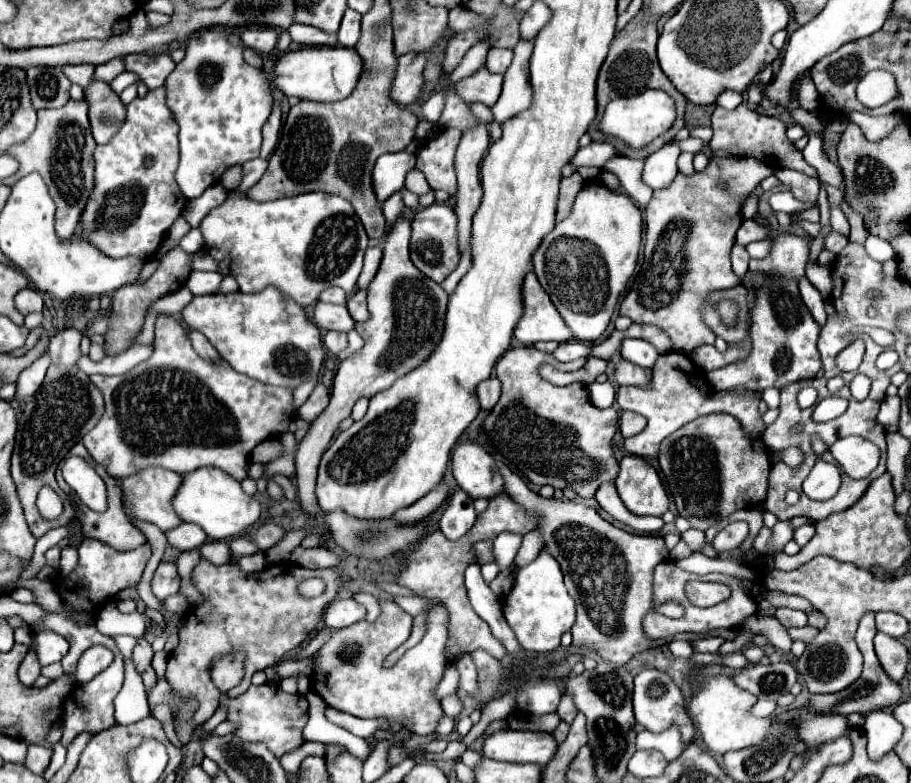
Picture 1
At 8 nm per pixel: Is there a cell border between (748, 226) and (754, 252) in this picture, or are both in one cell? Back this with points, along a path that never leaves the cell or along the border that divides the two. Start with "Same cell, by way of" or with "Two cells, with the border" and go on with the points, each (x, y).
Two cells, with the border (745, 247), (747, 247), (747, 245), (753, 242), (762, 240), (767, 241), (767, 239), (772, 236)

